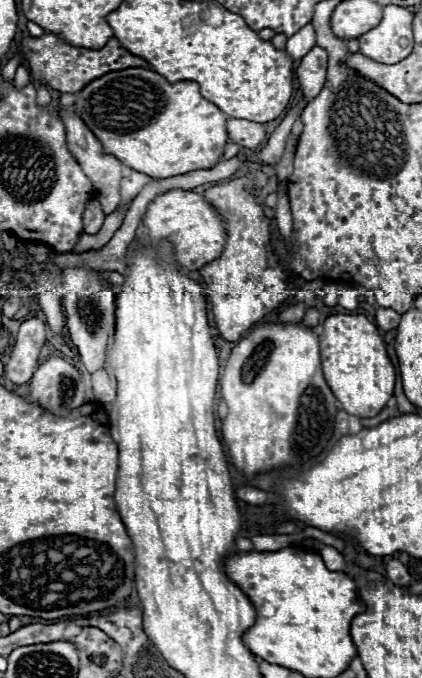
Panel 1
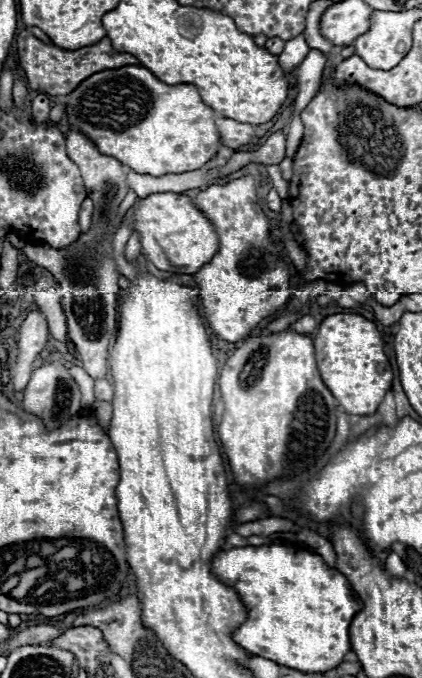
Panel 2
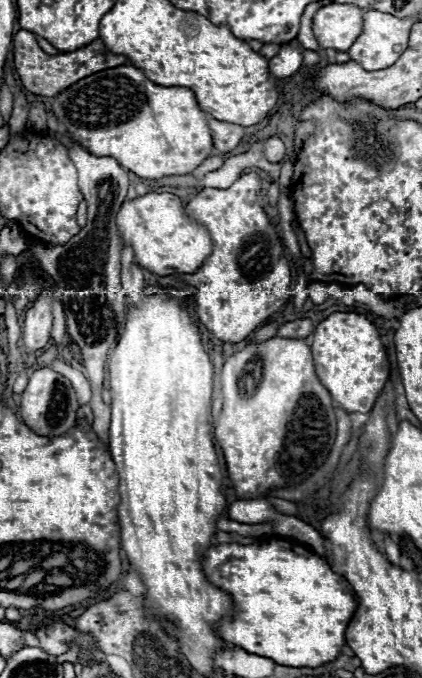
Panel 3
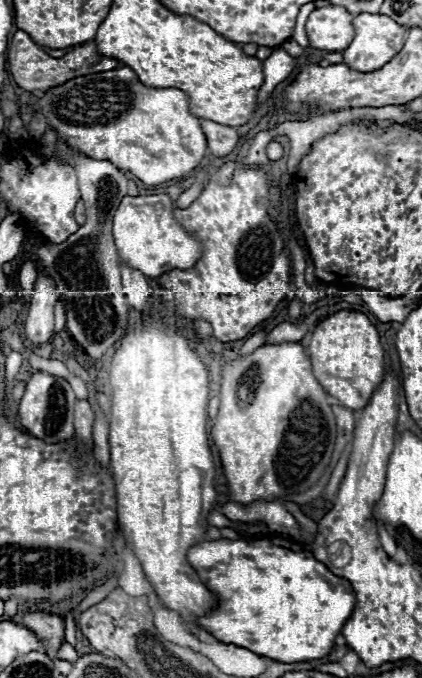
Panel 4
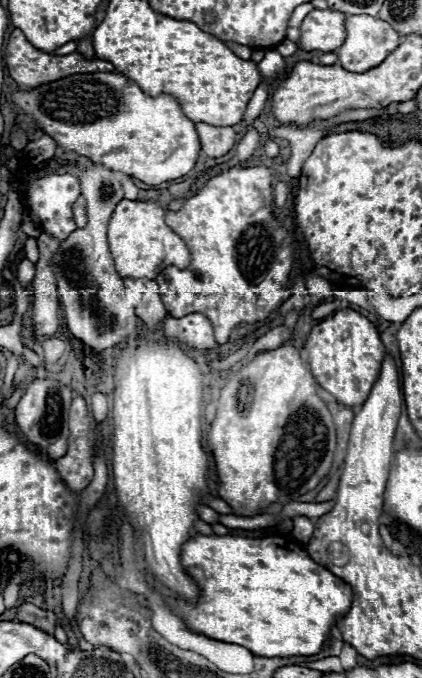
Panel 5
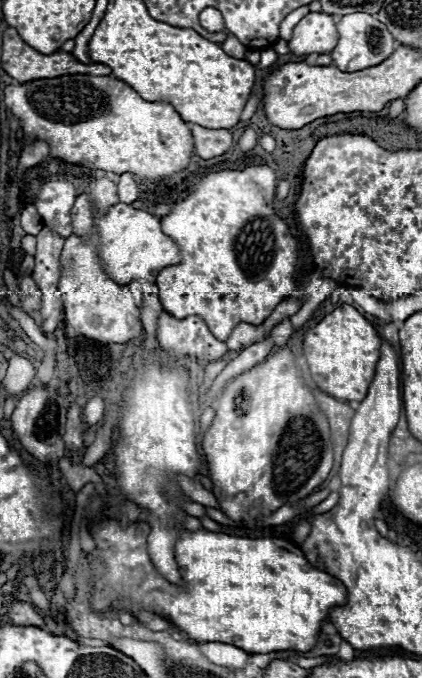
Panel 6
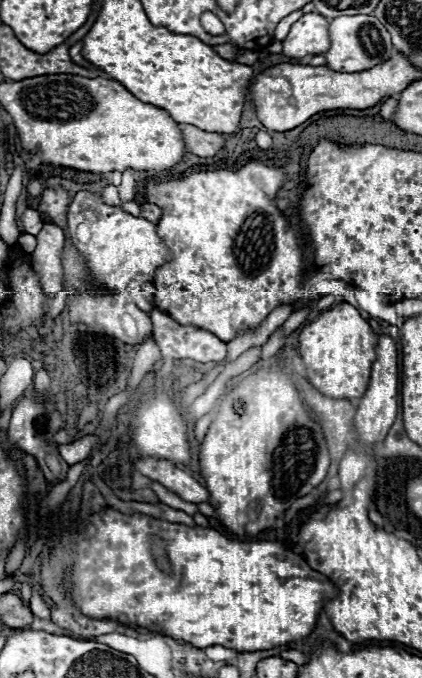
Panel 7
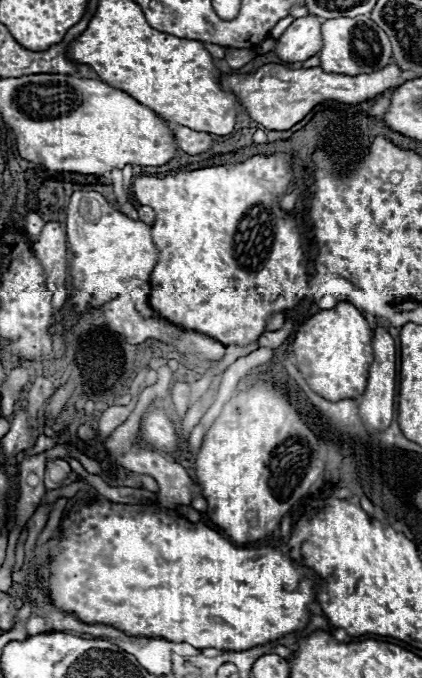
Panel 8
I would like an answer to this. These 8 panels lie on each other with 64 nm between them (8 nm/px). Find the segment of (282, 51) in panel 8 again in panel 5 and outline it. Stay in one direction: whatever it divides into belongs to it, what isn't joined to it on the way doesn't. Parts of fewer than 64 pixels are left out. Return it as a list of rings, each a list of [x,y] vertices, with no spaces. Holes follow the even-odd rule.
[[[312,10],[302,22],[300,42],[302,50],[334,52],[346,40],[346,14],[340,10]]]

